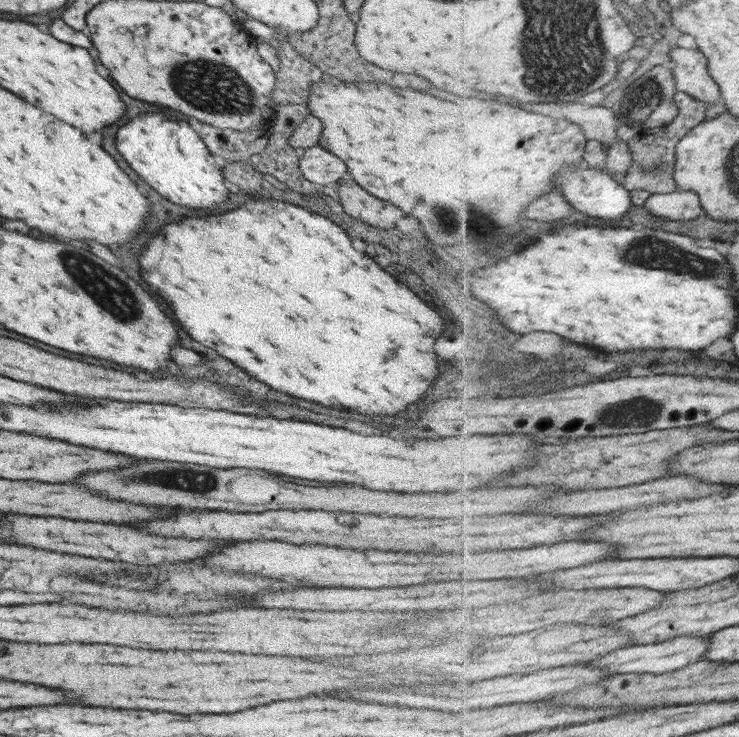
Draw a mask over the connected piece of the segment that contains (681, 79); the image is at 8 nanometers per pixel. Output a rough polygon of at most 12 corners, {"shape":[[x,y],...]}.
{"shape":[[700,49],[671,51],[677,91],[709,103],[723,97]]}

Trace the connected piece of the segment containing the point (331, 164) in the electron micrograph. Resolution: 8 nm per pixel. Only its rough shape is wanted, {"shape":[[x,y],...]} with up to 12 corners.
{"shape":[[319,144],[305,149],[299,168],[306,180],[335,186],[346,164]]}

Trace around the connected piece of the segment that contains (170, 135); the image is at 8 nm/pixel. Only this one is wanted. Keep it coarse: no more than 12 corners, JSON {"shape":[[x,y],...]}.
{"shape":[[142,114],[124,160],[178,206],[216,210],[221,160],[189,122]]}

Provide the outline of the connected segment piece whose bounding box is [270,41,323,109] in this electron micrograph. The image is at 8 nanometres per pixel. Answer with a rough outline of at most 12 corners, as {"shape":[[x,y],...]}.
{"shape":[[289,42],[277,50],[280,69],[270,106],[307,104],[323,72]]}

